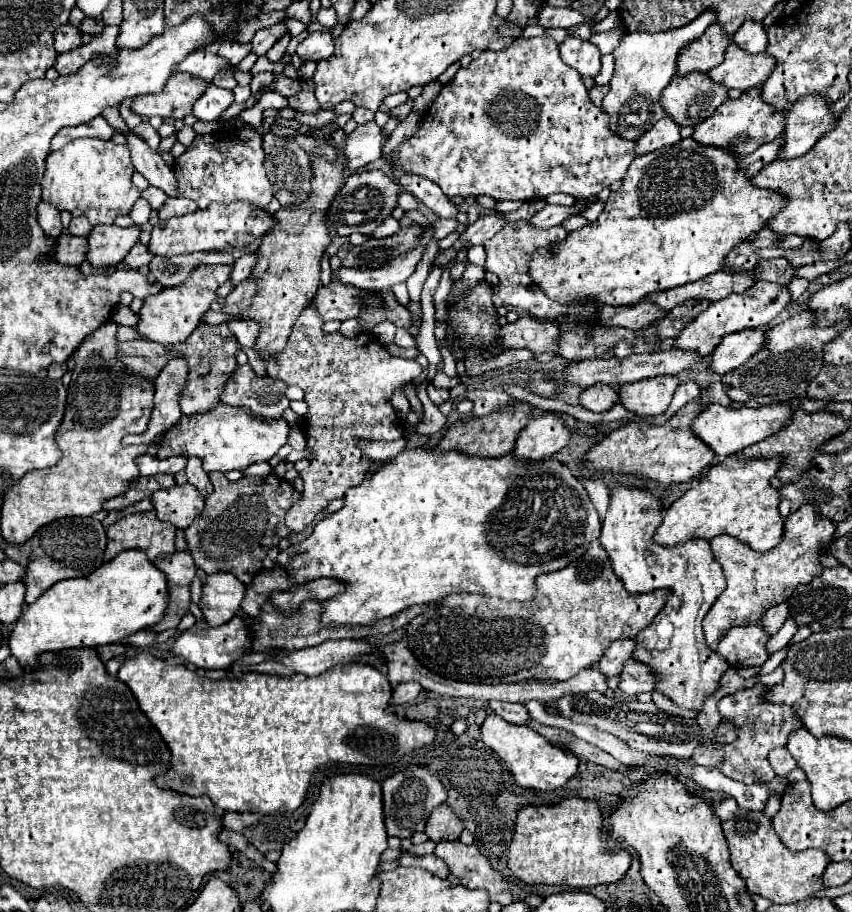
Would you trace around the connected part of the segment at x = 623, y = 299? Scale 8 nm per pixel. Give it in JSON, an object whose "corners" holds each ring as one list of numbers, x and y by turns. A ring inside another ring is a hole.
{"corners":[[692,137,672,147,662,147,648,155,640,155,628,167,622,187,610,193,604,211,594,223,572,231,568,239,556,247,540,249,530,261,532,281,558,303,574,299,598,299,608,305,632,305,650,293,666,291,684,283,698,281,710,273,724,269,728,253,746,239,754,239,764,223,784,207,784,199,776,191,752,187,752,179,740,171,740,157,722,147,704,147]]}

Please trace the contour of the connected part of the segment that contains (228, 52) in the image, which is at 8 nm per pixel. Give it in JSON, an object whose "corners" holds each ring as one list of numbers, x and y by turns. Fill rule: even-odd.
{"corners":[[224,41,220,43,220,51,218,55,228,59,232,65,238,65,248,53,252,51,250,43,236,43,236,41]]}

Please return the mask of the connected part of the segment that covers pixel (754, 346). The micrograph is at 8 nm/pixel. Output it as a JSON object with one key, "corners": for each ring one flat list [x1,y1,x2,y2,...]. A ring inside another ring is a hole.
{"corners":[[746,329,746,331,736,331,732,335,726,335,718,349,712,353,712,371,714,373,728,373,736,367,740,367,744,361,750,359,758,351,758,347,764,343,766,329]]}

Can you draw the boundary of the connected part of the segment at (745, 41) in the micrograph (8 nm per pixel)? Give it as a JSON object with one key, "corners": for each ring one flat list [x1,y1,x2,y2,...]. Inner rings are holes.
{"corners":[[748,19,736,33,734,33,734,43,738,47,742,47,744,51,748,53,762,53,766,51,766,45,768,45,768,35,766,35,766,29,760,21,754,21,754,19]]}

